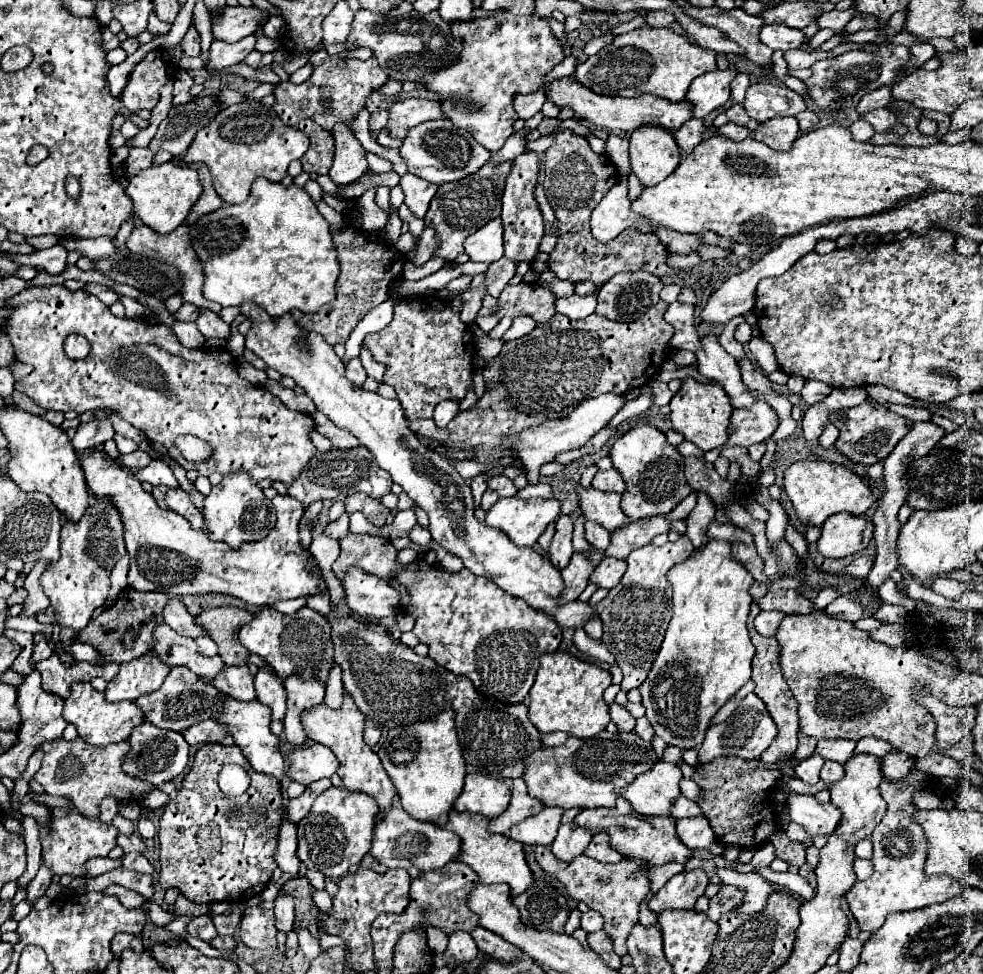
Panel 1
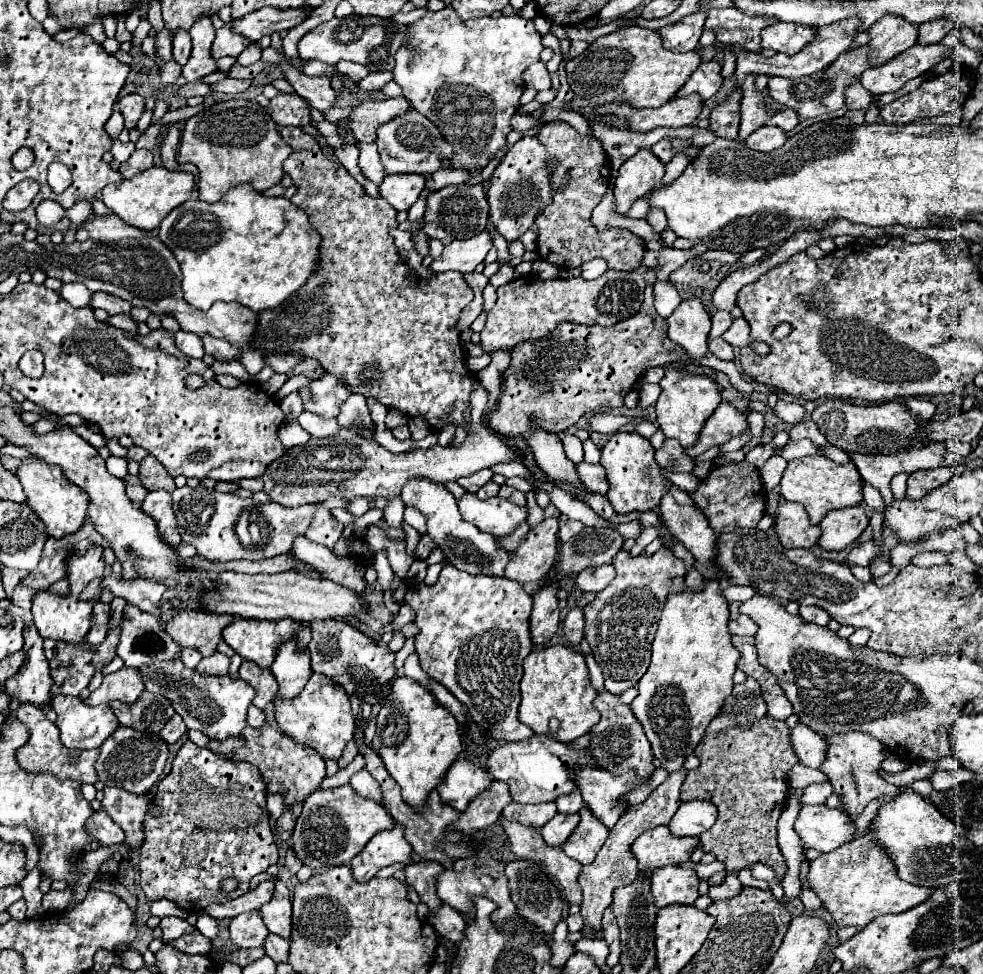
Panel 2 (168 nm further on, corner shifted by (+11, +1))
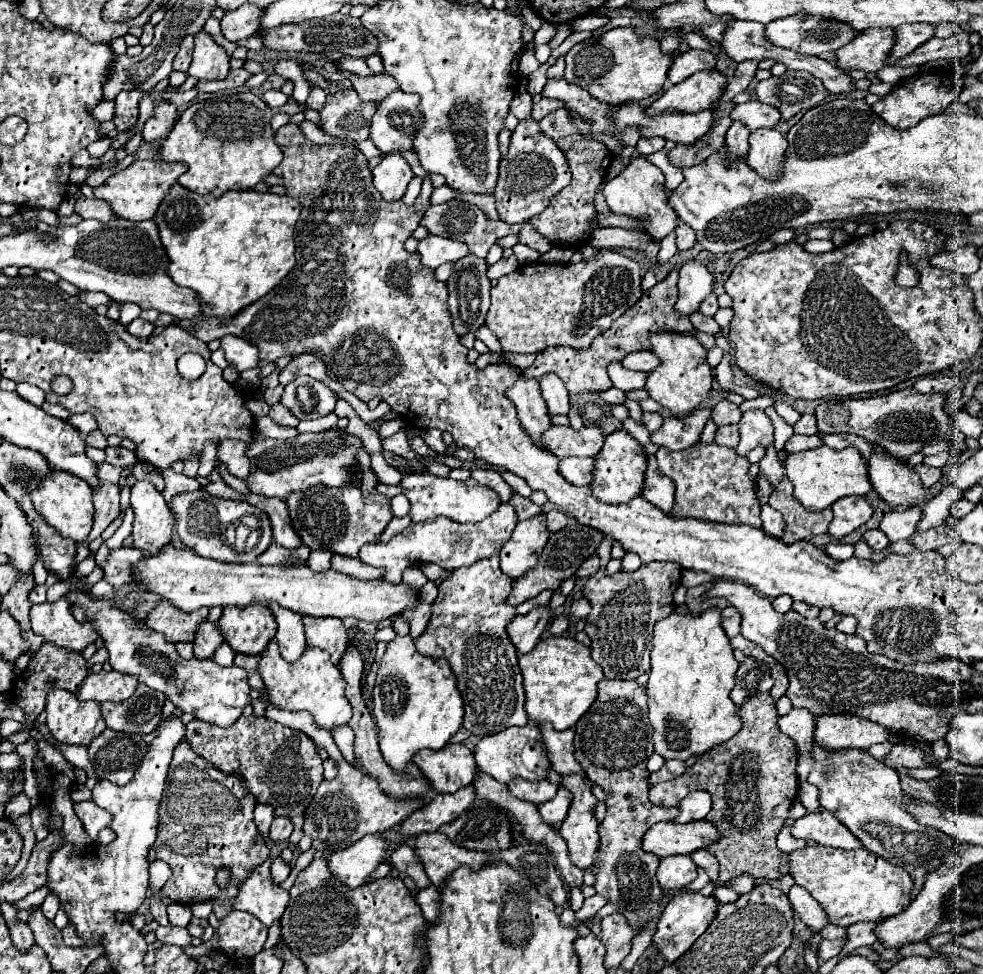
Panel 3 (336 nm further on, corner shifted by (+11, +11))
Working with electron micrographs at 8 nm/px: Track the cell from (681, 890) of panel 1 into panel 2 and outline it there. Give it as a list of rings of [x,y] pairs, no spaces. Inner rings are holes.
[[[666,866],[652,872],[652,894],[658,908],[670,904],[694,904],[698,898],[698,878],[692,868]]]

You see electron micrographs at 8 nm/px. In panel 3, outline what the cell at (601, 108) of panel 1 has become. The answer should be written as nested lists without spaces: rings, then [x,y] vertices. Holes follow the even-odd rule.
[[[698,72],[696,76],[670,86],[656,102],[646,108],[646,112],[648,116],[658,116],[664,112],[694,114],[708,110],[722,96],[724,86],[726,78],[720,72]]]

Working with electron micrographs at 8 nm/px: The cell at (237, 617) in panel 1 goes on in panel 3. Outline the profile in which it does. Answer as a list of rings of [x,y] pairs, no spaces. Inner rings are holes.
[[[160,602],[146,618],[148,628],[162,632],[168,642],[192,642],[196,638],[198,626],[208,618],[208,608],[194,612],[182,612],[170,602]]]

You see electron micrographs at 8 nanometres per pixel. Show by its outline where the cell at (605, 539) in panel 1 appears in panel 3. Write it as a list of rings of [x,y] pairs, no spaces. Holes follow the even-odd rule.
[[[550,510],[546,512],[546,520],[548,520],[548,530],[550,532],[558,532],[560,528],[564,528],[568,524],[568,516],[560,510]]]

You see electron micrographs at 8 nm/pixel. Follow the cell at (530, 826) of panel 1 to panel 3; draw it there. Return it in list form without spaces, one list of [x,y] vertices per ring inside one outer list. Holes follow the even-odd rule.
[[[516,780],[516,784],[510,784],[508,788],[510,788],[512,796],[526,800],[526,802],[532,802],[536,806],[544,804],[546,800],[552,800],[558,792],[558,788],[548,780],[544,780],[544,784],[532,784],[528,780]]]

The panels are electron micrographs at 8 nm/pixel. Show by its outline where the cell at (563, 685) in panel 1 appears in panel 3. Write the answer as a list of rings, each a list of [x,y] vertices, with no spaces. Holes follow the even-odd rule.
[[[566,636],[542,638],[534,650],[520,654],[520,670],[526,690],[526,714],[530,722],[542,726],[550,722],[556,730],[572,728],[596,700],[596,684],[604,678],[602,668],[592,660],[590,648]]]

